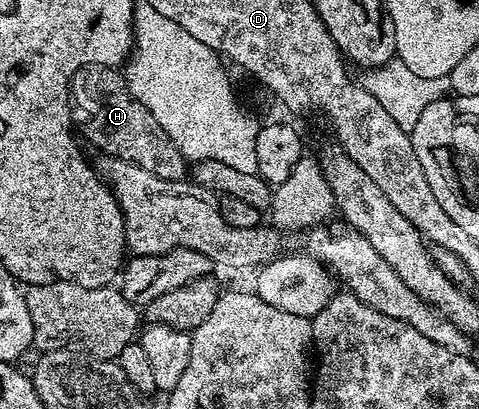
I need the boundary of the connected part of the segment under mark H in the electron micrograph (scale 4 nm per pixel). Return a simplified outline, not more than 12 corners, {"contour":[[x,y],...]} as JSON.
{"contour":[[119,68],[70,82],[79,136],[158,179],[190,162],[134,99]]}

